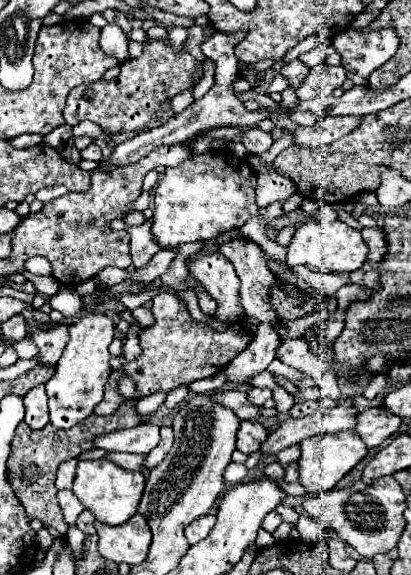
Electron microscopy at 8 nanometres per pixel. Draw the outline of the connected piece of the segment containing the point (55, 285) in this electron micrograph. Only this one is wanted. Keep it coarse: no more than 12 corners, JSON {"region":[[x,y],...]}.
{"region":[[29,271],[23,276],[38,293],[51,297],[59,291],[54,277],[37,276]]}

